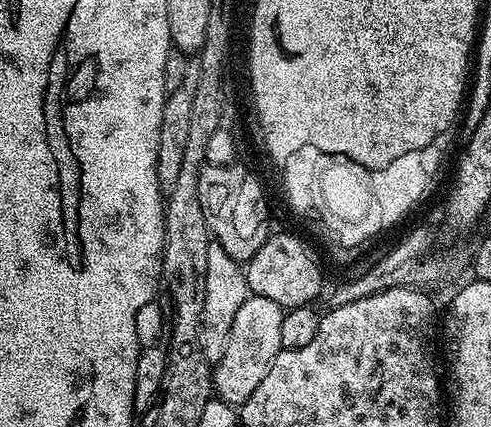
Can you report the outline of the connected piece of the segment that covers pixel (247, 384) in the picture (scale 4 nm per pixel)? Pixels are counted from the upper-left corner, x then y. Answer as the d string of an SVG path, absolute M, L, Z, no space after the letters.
M249 296L246 302L236 311L236 320L232 323L232 331L228 331L228 347L224 347L224 355L220 355L218 364L212 369L212 389L218 398L235 407L241 407L248 395L260 387L264 375L268 375L268 367L283 350L280 343L280 323L284 310L272 299Z

